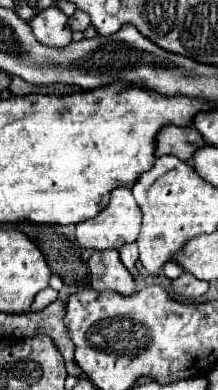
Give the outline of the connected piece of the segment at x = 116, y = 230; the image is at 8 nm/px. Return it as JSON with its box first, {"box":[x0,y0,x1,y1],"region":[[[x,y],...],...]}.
{"box":[77,189,143,249],"region":[[[115,189],[111,203],[97,219],[89,219],[77,225],[77,241],[87,249],[119,249],[125,243],[133,243],[141,229],[143,213],[131,195],[131,189]]]}

